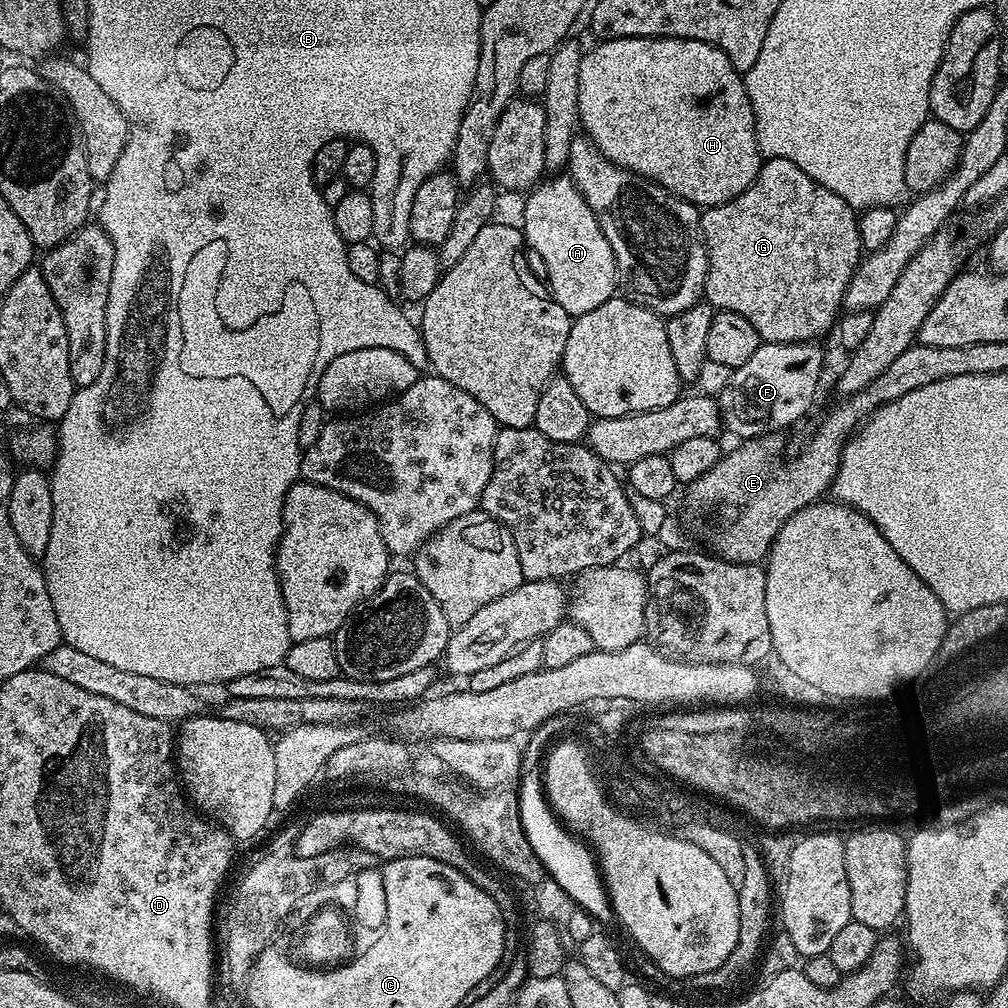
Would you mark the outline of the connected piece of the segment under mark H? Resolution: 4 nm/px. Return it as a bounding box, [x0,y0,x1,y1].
[578,36,762,209]

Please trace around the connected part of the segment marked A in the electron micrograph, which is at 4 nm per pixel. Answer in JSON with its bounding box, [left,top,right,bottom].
[522,174,617,318]

